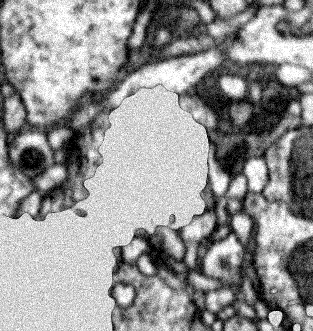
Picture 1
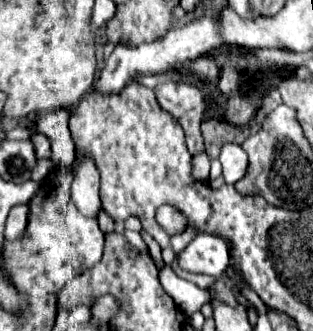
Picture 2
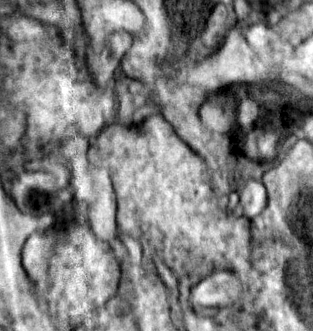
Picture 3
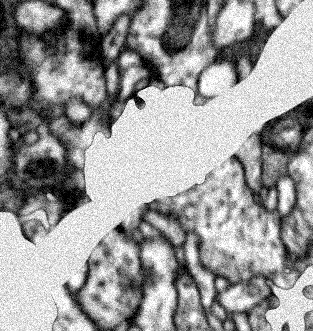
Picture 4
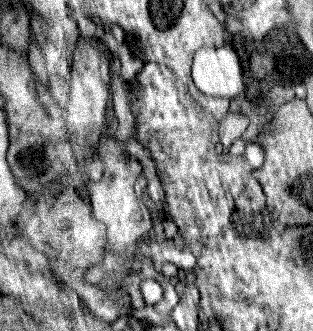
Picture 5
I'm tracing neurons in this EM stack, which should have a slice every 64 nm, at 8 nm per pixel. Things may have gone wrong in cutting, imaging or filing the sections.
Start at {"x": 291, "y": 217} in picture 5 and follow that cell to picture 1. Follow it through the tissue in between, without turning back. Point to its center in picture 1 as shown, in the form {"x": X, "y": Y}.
{"x": 303, "y": 171}

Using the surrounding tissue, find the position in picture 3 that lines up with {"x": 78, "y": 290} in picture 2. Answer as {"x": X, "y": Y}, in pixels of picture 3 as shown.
{"x": 93, "y": 322}

